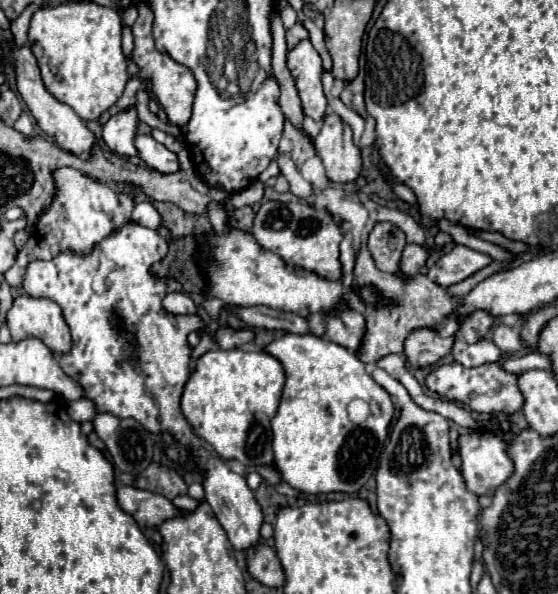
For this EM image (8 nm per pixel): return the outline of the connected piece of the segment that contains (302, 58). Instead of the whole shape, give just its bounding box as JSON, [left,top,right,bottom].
[288,40,328,122]

